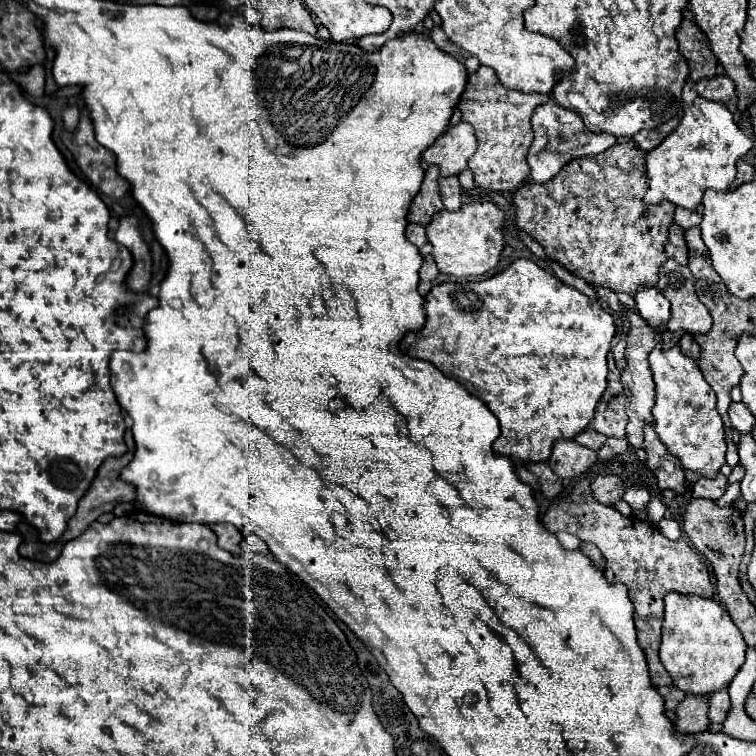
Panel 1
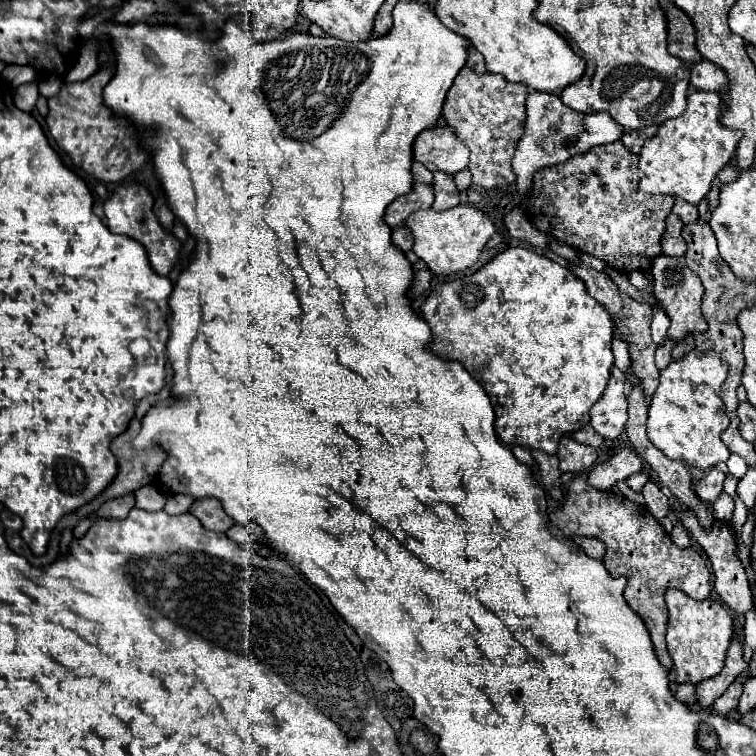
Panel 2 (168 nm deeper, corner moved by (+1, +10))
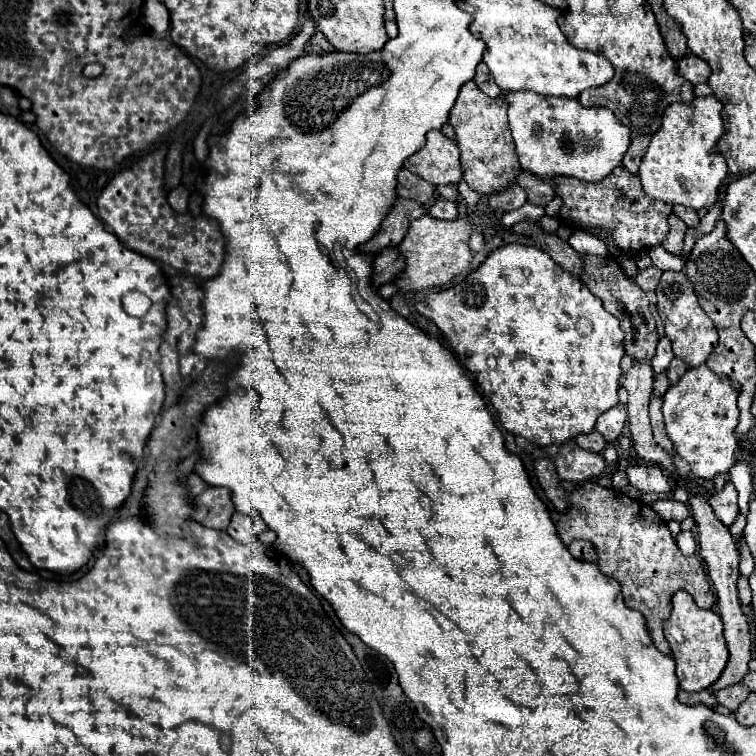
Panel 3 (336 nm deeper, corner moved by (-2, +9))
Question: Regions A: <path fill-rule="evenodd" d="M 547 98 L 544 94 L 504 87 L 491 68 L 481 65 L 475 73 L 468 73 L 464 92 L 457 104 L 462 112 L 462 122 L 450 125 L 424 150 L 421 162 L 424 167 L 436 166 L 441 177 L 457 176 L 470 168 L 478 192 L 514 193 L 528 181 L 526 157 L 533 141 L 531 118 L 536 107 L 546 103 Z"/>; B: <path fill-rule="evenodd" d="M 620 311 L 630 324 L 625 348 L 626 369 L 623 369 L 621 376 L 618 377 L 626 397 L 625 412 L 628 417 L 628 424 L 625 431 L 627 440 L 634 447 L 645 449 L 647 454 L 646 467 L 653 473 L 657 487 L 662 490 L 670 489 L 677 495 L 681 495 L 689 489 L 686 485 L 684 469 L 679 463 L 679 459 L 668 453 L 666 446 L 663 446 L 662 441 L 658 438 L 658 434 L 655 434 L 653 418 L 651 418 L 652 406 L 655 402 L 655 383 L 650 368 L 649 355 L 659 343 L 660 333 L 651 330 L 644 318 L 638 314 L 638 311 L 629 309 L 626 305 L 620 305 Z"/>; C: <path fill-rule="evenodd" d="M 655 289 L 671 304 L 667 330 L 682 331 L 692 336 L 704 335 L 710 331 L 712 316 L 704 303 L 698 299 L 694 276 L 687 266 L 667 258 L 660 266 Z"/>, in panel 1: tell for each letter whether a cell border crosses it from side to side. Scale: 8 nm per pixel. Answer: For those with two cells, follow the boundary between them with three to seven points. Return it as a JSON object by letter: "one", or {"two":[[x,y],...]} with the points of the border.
{"A":{"two":[[462,122],[468,123],[474,129],[476,140],[474,152],[467,163],[468,167]]},"B":{"two":[[652,424],[648,422],[642,428],[643,447]]},"C":"one"}

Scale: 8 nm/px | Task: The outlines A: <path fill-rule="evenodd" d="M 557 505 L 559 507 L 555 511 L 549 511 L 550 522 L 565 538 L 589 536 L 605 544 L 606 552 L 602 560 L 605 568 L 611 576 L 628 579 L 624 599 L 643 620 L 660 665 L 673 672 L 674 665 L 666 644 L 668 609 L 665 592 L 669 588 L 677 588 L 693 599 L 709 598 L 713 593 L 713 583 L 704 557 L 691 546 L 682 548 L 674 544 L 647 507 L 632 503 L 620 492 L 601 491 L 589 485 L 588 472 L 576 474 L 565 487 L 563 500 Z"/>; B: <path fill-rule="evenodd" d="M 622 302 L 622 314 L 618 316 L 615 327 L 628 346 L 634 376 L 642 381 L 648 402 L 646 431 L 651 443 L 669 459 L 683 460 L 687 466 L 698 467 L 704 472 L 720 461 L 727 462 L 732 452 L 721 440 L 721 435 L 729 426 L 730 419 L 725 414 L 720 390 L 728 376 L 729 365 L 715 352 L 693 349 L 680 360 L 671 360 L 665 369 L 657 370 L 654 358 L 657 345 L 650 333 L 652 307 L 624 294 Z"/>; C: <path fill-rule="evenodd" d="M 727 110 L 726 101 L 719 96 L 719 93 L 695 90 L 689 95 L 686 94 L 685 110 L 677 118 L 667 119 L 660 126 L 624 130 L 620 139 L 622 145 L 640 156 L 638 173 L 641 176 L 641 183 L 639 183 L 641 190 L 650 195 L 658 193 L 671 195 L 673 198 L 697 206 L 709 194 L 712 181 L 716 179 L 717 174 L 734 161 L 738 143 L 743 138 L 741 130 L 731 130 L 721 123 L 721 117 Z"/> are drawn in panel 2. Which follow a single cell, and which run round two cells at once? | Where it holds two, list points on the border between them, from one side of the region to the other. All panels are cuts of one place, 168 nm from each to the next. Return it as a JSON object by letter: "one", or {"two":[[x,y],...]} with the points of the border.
{"A":"one","B":{"two":[[660,370],[658,373],[658,384],[649,402]]},"C":{"two":[[659,126],[642,145],[638,153]]}}

